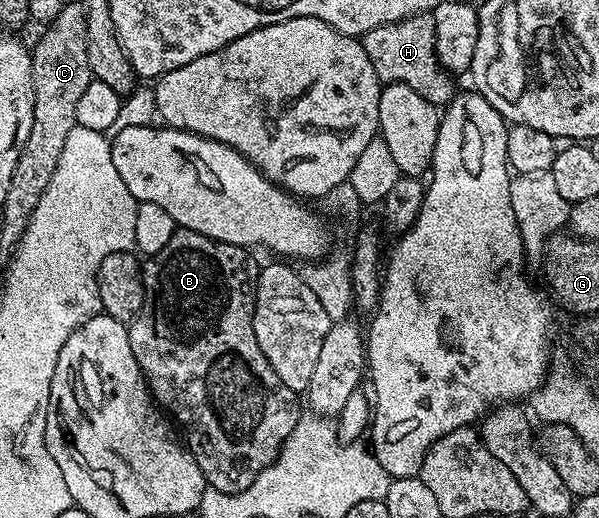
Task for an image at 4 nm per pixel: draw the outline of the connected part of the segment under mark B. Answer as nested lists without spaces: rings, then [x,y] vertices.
[[[175,229],[172,240],[145,259],[144,304],[128,326],[132,356],[136,356],[155,403],[186,429],[185,445],[200,464],[207,487],[225,494],[239,494],[249,488],[256,476],[276,461],[300,421],[299,395],[272,372],[268,356],[256,344],[254,297],[260,266],[250,254],[253,253],[247,247],[224,244],[200,236],[200,232]]]

